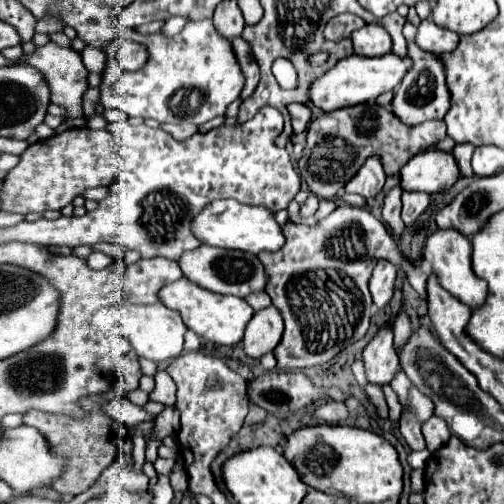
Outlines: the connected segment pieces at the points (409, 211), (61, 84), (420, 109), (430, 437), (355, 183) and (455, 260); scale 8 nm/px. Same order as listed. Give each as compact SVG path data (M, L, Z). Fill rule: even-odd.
M402 192L402 222L412 226L416 218L428 208L430 196L424 192Z
M48 42L40 48L36 48L34 54L30 56L22 56L20 62L30 62L30 66L38 68L46 80L48 80L48 86L52 90L52 102L54 104L60 104L68 110L68 118L78 118L82 116L82 94L86 92L88 88L88 82L86 82L86 76L88 76L88 70L84 68L82 64L82 58L78 52L74 52L72 48L62 48L54 42Z
M406 20L404 36L408 40L408 54L414 56L414 68L406 74L406 80L402 80L402 84L396 88L394 98L390 102L394 116L398 116L408 126L418 126L426 120L442 120L450 106L450 92L446 88L442 68L438 68L438 60L434 60L434 54L414 48L414 32L416 26L410 20Z
M432 414L424 424L422 424L422 434L426 438L426 448L430 452L436 452L448 438L450 438L450 428L444 422L444 418Z
M370 156L344 188L346 192L356 192L364 198L372 198L382 190L384 182L386 182L386 172L382 168L380 156Z
M454 228L446 230L434 230L426 238L426 248L424 248L424 260L430 264L430 270L438 276L440 284L452 294L458 296L458 300L464 300L464 304L470 304L470 308L478 308L482 300L486 300L486 282L478 280L470 268L470 254L472 254L472 244L470 238L464 236L462 232Z

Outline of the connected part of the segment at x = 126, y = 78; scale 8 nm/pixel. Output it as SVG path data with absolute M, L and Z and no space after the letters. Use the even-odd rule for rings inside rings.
M212 18L188 22L176 36L126 30L126 38L144 44L150 58L138 72L126 72L118 66L106 64L100 82L100 104L104 108L122 110L128 116L154 118L160 124L204 124L216 116L224 116L226 106L236 100L244 88L242 68L232 50L232 42L218 34Z

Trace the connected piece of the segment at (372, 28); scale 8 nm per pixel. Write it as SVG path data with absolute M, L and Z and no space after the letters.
M366 24L352 36L354 52L360 56L378 56L392 50L392 38L380 24Z

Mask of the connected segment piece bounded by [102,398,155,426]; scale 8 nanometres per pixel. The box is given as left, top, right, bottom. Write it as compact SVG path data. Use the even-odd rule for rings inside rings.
M116 398L116 400L108 400L102 404L102 410L104 414L108 414L110 418L126 424L126 426L132 426L132 424L138 424L138 422L146 422L152 417L148 413L144 412L140 407L128 402L126 398Z

